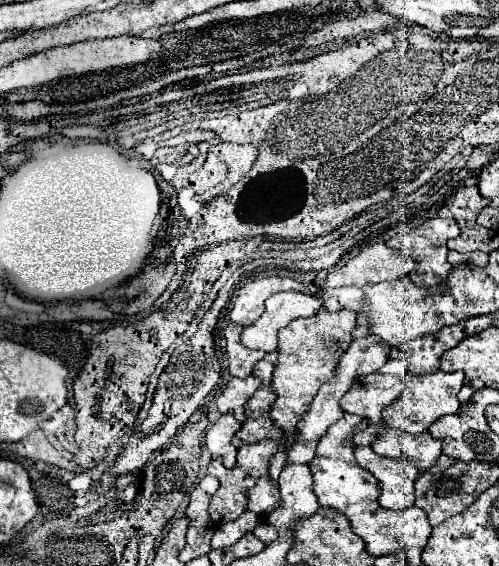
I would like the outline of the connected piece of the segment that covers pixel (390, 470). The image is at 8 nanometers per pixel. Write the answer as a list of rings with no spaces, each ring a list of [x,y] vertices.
[[[355,447],[355,459],[377,477],[381,485],[381,507],[407,509],[413,505],[413,485],[419,477],[419,469],[409,459],[387,459],[373,453],[371,447]]]

